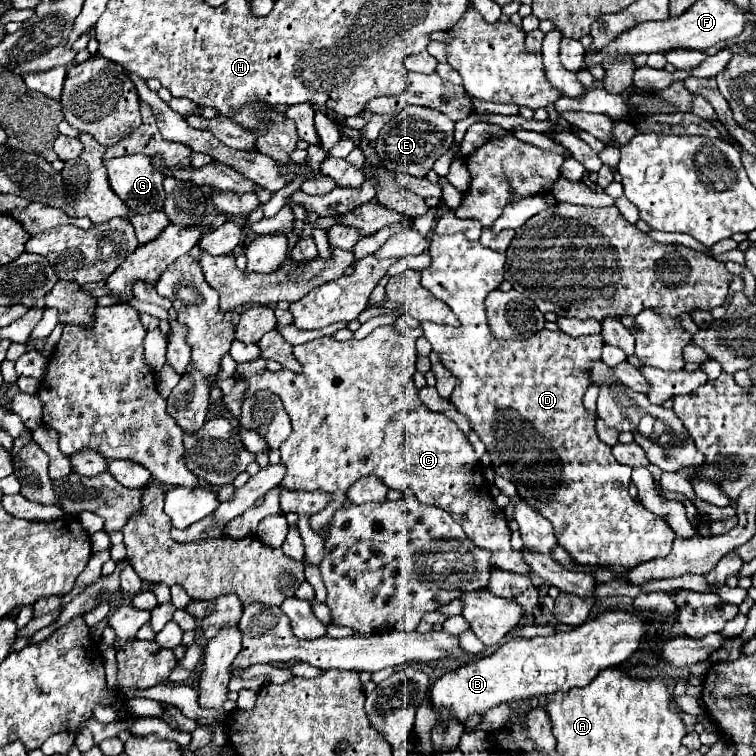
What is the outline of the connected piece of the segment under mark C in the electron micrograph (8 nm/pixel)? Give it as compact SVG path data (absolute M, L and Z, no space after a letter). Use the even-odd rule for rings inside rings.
M391 324L391 326L375 328L375 330L373 330L369 336L365 336L363 340L339 342L339 340L335 340L333 336L315 338L315 340L305 342L305 344L293 346L295 360L303 366L303 372L301 372L301 374L293 374L293 372L289 372L289 370L281 370L281 372L273 374L273 372L267 372L267 370L265 370L265 372L261 372L259 376L251 376L251 378L247 380L247 382L249 382L249 392L247 392L247 396L253 396L257 390L271 390L273 394L277 394L277 396L283 400L283 406L285 406L285 410L287 410L287 414L289 414L289 418L291 418L291 424L293 424L291 436L289 436L289 438L281 444L281 448L279 448L279 450L281 450L281 464L285 464L285 468L287 468L287 476L283 478L281 486L285 486L287 490L305 490L305 492L307 492L307 490L323 490L323 492L333 494L333 502L331 502L323 512L311 516L311 528L313 528L317 534L321 534L323 528L325 528L325 524L331 520L333 512L335 512L337 508L341 508L343 502L347 500L347 490L351 488L351 484L353 484L355 480L363 478L363 476L375 474L375 476L381 478L389 488L397 488L397 490L401 490L401 492L405 492L405 490L411 488L413 494L415 494L421 502L439 506L439 508L443 508L445 512L449 512L449 514L453 516L453 520L465 530L465 534L469 536L469 540L471 540L475 546L493 552L491 564L493 564L495 568L501 568L501 570L507 570L507 572L515 572L515 574L529 576L529 574L531 574L531 568L523 562L521 552L513 550L513 546L511 546L511 540L509 540L509 538L511 538L511 530L509 530L509 526L507 526L507 518L505 518L503 510L501 510L501 508L493 502L493 498L491 498L489 484L487 484L487 480L485 480L485 476L483 476L483 466L481 466L481 462L477 460L475 450L471 448L467 436L457 428L457 424L455 424L453 420L449 420L449 418L447 418L445 414L441 414L441 412L431 412L431 410L419 400L419 390L417 390L415 384L413 384L413 374L415 374L415 362L417 362L417 348L415 348L415 342L417 342L421 336L423 336L423 328L415 328L415 330L409 330L407 334L399 334L397 328Z

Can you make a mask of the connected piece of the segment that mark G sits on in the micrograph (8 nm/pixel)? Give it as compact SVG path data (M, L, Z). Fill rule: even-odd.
M149 156L111 158L103 164L113 192L117 192L131 212L149 214L153 210L163 210L163 172L151 164Z

